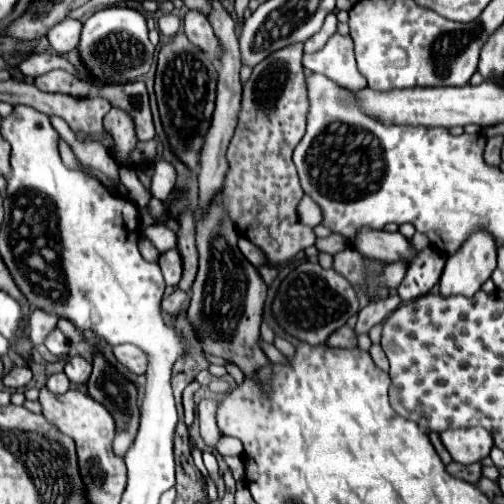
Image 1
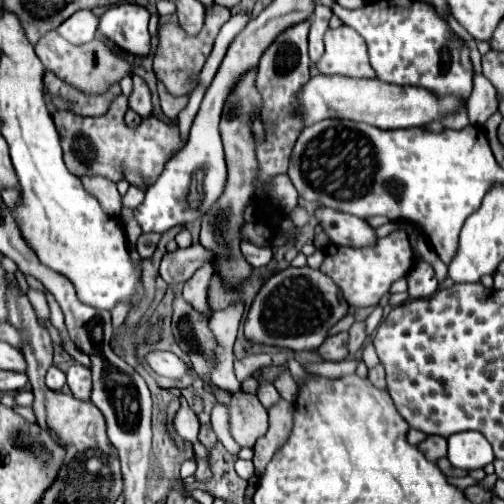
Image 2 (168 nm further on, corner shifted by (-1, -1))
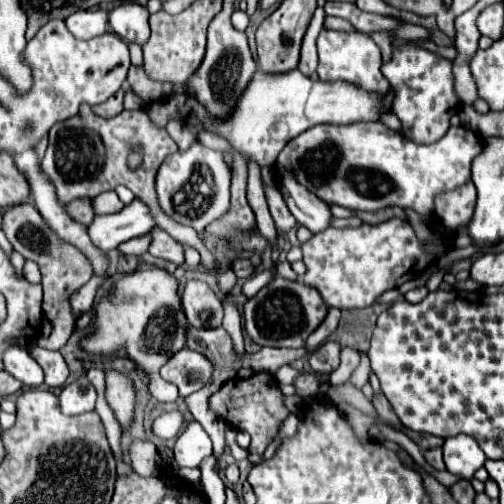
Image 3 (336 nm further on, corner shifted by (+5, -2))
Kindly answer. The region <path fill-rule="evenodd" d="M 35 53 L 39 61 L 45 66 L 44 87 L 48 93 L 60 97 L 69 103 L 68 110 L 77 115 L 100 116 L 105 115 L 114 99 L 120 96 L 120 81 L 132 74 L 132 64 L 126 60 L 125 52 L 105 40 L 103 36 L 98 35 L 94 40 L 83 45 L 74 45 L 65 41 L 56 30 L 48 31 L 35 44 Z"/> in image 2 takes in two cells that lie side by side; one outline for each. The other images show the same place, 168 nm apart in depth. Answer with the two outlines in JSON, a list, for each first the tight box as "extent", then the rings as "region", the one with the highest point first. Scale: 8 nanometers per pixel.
[{"extent":[35,30,132,95],"region":[[[56,30],[48,31],[35,44],[35,53],[45,70],[54,73],[56,77],[71,87],[86,95],[101,95],[114,84],[132,74],[132,64],[126,60],[125,52],[98,35],[94,40],[83,45],[74,45],[65,41]]]},{"extent":[43,70,121,116],"region":[[[45,70],[43,83],[48,93],[69,103],[70,112],[83,116],[105,115],[114,99],[120,96],[121,91],[120,85],[114,84],[101,95],[86,95],[47,70]]]}]

